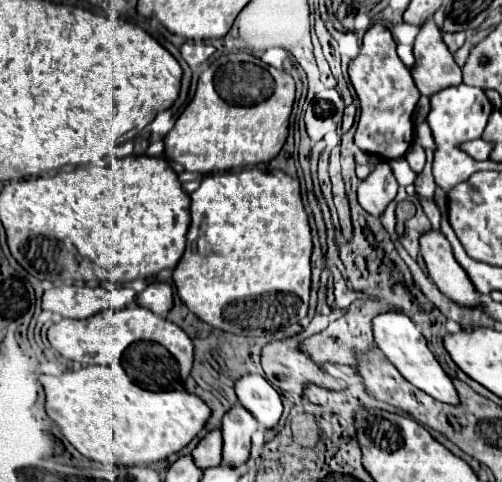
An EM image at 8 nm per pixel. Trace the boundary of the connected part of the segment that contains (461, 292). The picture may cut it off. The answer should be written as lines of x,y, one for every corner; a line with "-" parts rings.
428,231
420,237
420,255
426,261
428,275
436,287
456,305
466,309
482,309
476,289
468,283
468,275
460,271
448,239
438,231

